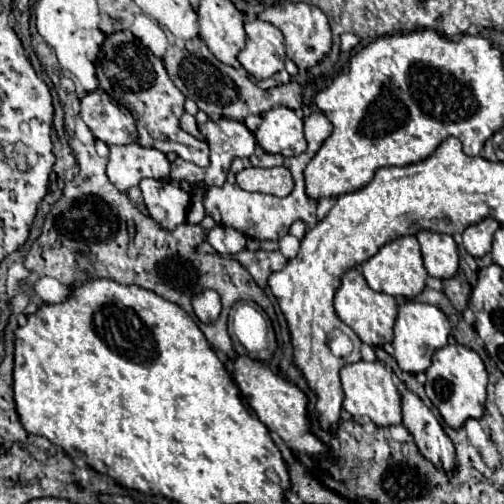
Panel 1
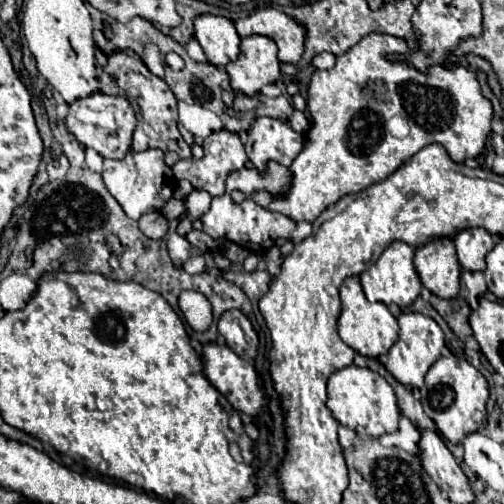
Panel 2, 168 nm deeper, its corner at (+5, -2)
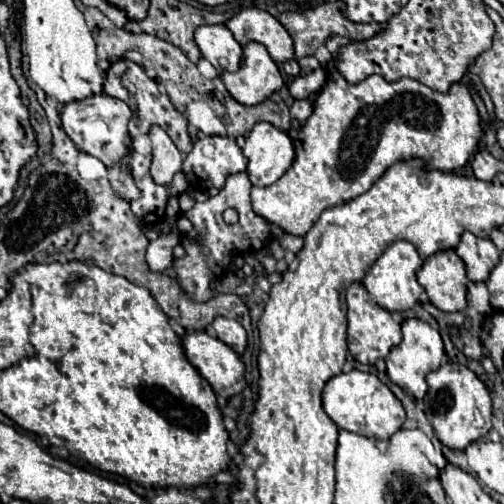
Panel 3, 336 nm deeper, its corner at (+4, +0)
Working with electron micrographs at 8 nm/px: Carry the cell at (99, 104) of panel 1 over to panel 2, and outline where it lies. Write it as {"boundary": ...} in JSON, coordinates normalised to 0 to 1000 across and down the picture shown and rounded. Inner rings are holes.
{"boundary":[[[185,183],[173,194],[161,194],[137,210],[133,254],[137,262],[173,294],[192,298],[208,313],[244,313],[260,294],[260,270],[268,258],[268,222],[248,194],[212,190],[204,183]]]}

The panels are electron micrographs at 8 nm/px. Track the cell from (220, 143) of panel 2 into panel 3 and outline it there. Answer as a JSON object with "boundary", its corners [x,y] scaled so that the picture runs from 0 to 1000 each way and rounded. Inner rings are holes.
{"boundary":[[[405,270],[385,282],[361,341],[381,373],[440,373],[456,345],[488,337],[488,313],[456,270]]]}

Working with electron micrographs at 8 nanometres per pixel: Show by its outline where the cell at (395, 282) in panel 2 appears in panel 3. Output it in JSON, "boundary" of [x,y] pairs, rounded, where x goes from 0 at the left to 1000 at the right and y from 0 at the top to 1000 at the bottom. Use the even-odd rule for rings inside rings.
{"boundary":[[[790,476],[778,488],[770,488],[762,496],[762,504],[742,520],[742,528],[730,536],[726,552],[718,556],[718,563],[726,567],[734,591],[750,607],[766,611],[770,619],[802,619],[802,615],[813,615],[829,599],[833,583],[841,579],[825,556],[825,540],[833,536],[833,528],[837,528],[837,512],[829,508],[821,484],[813,484],[806,476]]]}

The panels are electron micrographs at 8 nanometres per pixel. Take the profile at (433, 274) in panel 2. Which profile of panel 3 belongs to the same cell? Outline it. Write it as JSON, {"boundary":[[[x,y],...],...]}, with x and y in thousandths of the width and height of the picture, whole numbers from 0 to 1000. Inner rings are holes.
{"boundary":[[[901,496],[853,508],[829,536],[829,563],[877,619],[925,615],[925,532]]]}

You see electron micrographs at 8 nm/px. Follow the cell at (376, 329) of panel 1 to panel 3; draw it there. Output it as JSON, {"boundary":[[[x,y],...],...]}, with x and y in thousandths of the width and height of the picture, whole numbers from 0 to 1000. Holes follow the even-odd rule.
{"boundary":[[[706,560],[687,571],[687,599],[690,599],[690,694],[714,722],[746,722],[762,710],[778,687],[794,683],[798,659],[794,643],[778,635],[774,619],[742,603],[726,579],[726,571]]]}

